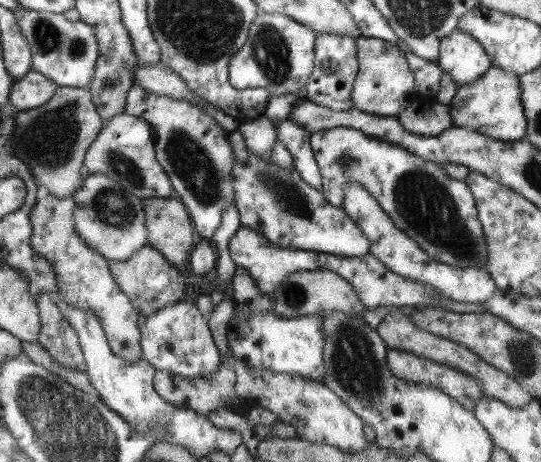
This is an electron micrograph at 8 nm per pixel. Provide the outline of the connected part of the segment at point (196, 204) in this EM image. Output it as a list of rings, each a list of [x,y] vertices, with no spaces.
[[[132,87],[125,112],[148,121],[155,136],[155,156],[167,173],[171,186],[186,206],[198,239],[211,239],[220,227],[223,211],[234,202],[233,147],[230,132],[218,126],[194,104]]]

